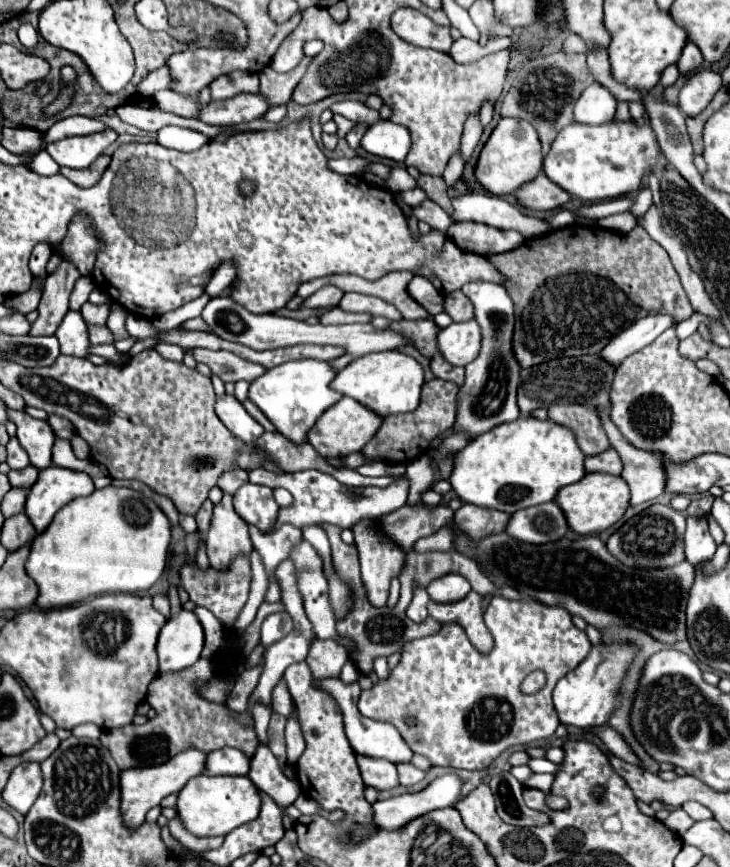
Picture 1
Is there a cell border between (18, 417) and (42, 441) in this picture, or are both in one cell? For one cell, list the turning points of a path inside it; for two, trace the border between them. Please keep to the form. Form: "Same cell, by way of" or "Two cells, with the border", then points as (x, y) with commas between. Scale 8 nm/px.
Same cell, by way of (28, 431)

